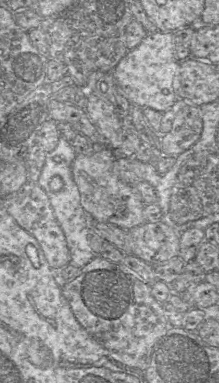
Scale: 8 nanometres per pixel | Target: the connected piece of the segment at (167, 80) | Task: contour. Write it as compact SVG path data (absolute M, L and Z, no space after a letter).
M156 31L119 61L112 75L122 95L132 106L164 113L177 97L177 76L180 62L175 57L173 33Z

